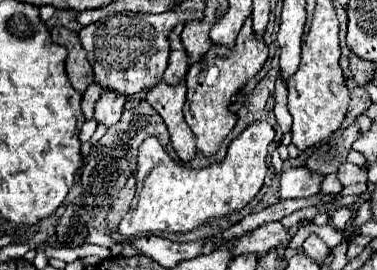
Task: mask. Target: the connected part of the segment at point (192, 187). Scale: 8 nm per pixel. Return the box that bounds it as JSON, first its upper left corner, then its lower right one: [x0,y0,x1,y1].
[118,122,274,240]

